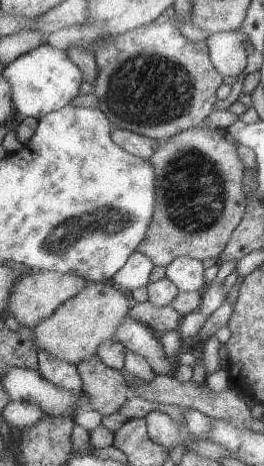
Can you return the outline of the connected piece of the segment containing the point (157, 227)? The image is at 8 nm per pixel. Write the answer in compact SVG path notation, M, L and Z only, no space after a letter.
M202 126L189 128L180 134L162 142L158 152L149 158L150 164L157 169L157 211L146 238L138 247L138 252L145 254L155 266L170 266L179 256L193 259L217 259L226 244L230 242L232 232L246 216L248 196L245 189L246 164L238 156L238 144L226 140L224 130L208 130Z

